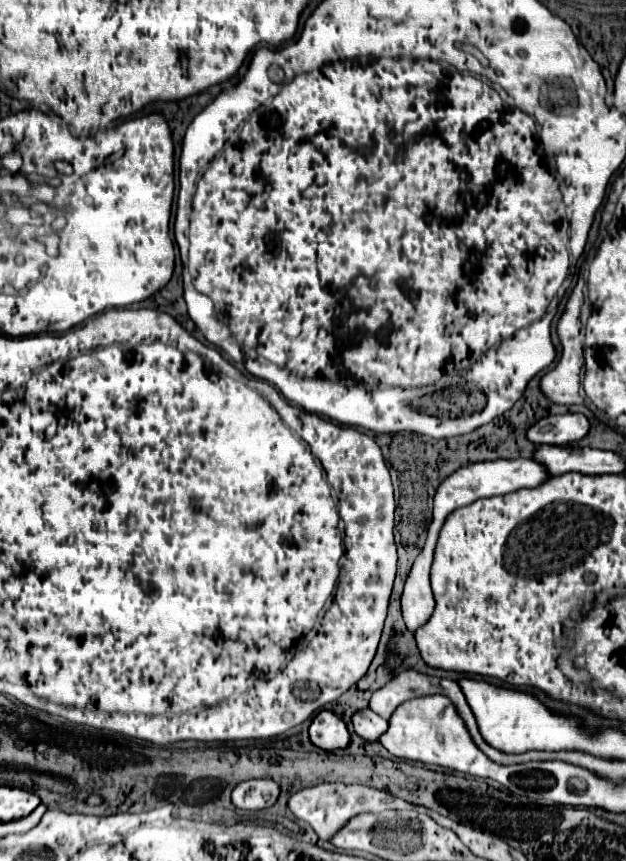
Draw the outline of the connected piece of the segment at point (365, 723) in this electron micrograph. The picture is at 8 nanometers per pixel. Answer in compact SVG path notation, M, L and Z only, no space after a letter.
M360 709L352 715L352 727L354 731L366 739L366 741L378 741L378 737L386 731L388 721L382 719L380 715L376 715L372 709Z

